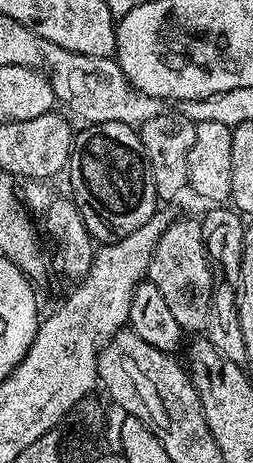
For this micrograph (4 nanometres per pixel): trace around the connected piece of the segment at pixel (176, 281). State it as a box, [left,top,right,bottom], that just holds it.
[147,218,215,334]

